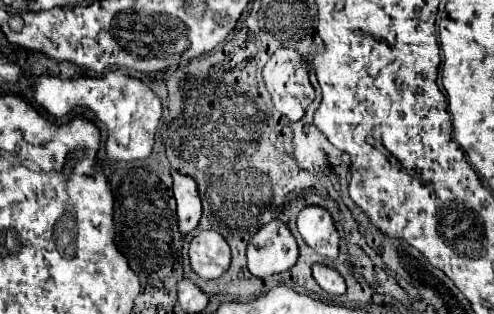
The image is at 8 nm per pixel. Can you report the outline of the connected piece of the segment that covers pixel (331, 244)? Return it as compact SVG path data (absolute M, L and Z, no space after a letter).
M308 206L298 214L298 232L304 242L322 258L338 258L338 232L330 214L320 206Z

